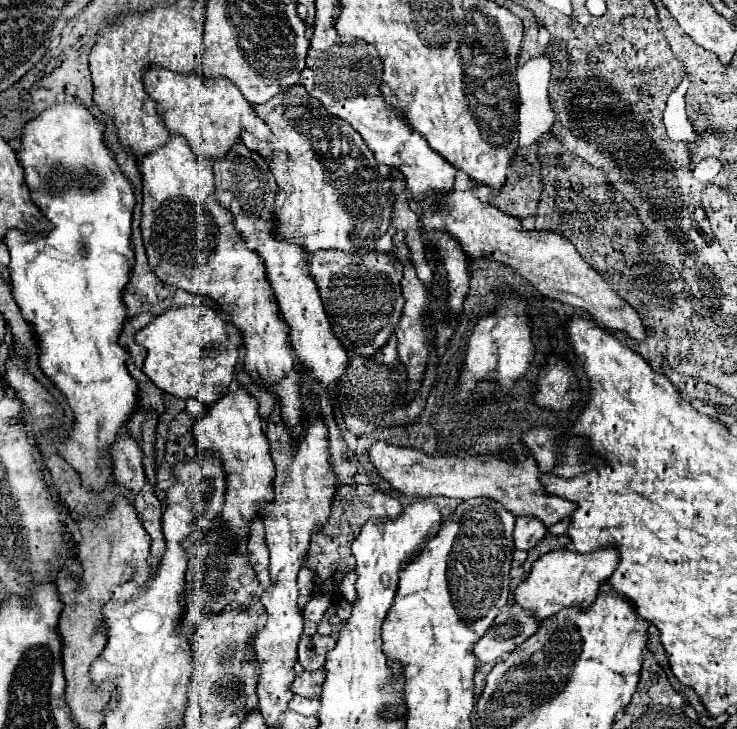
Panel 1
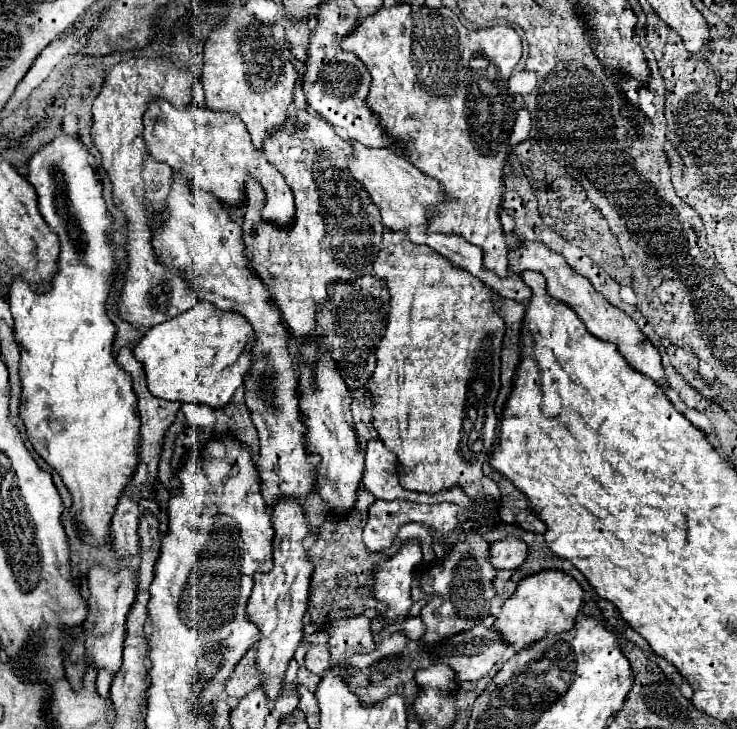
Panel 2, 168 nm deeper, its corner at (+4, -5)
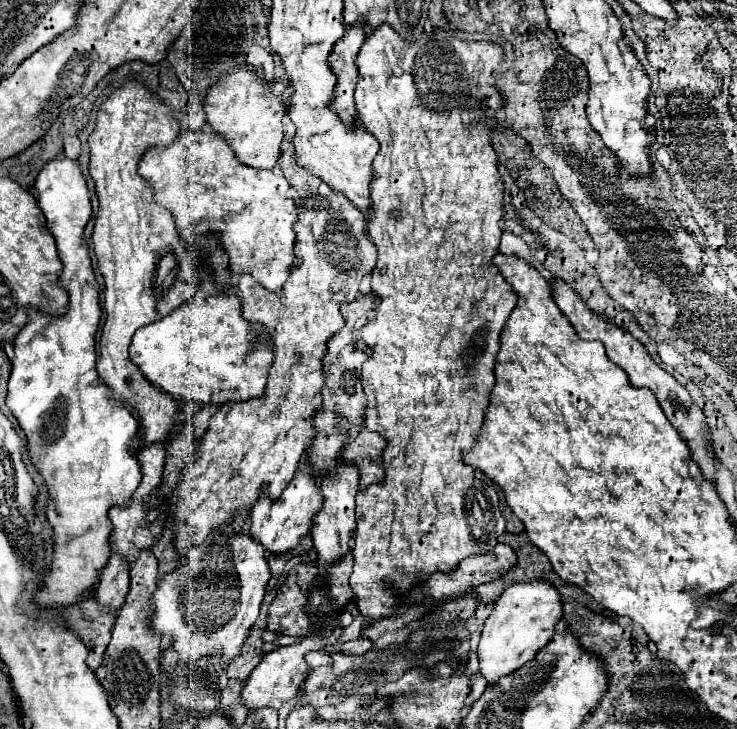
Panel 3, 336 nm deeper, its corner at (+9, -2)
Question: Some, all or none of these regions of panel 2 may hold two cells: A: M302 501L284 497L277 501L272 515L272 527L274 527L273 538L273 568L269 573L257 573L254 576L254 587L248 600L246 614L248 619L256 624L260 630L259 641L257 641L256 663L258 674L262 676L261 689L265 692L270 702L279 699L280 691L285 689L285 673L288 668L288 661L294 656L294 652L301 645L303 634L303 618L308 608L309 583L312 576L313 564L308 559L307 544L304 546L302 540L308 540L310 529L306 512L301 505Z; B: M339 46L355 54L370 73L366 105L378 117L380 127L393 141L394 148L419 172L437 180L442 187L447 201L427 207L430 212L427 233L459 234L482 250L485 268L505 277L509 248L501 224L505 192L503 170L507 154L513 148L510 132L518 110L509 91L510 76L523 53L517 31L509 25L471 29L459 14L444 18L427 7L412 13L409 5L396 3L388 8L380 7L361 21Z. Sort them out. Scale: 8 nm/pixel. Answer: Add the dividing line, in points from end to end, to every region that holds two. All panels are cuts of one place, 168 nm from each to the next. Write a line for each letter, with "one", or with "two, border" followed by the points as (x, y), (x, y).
A: one
B: one

